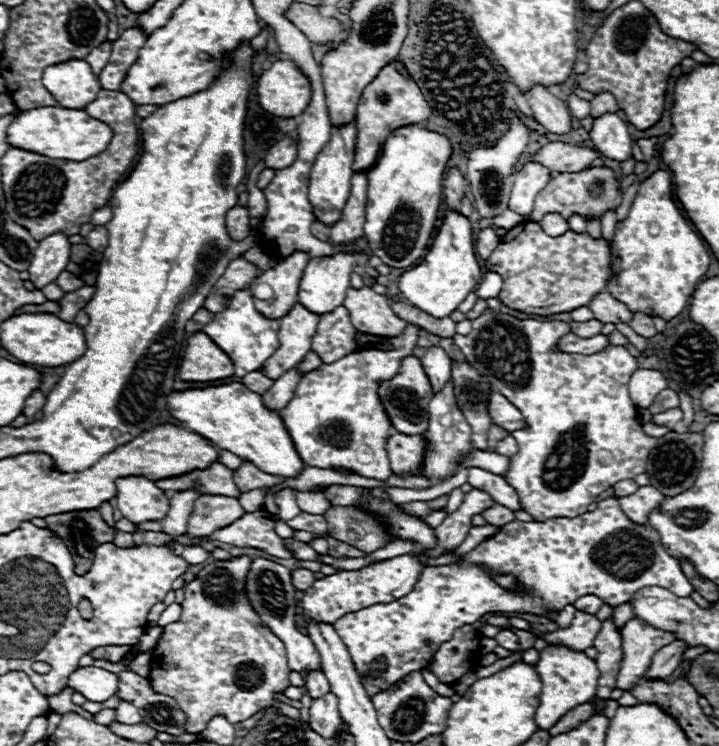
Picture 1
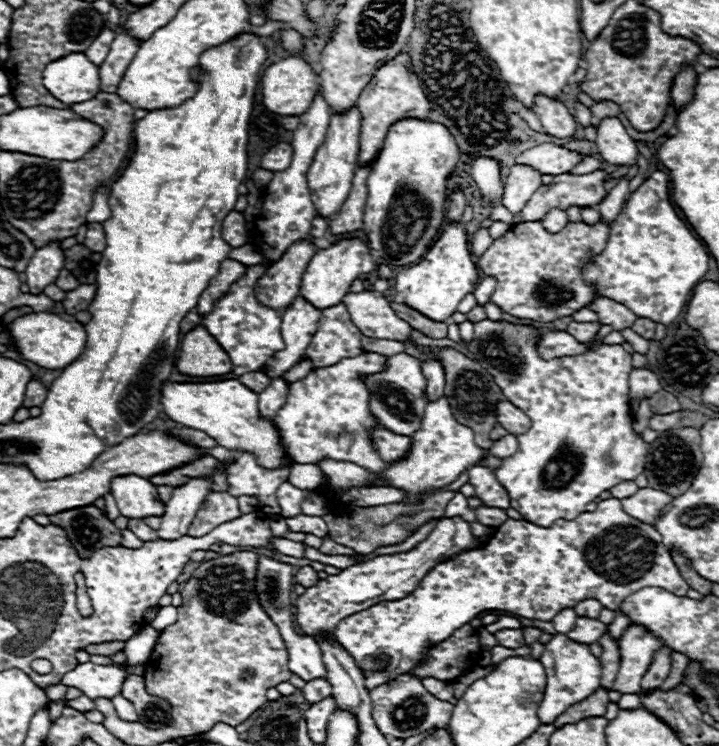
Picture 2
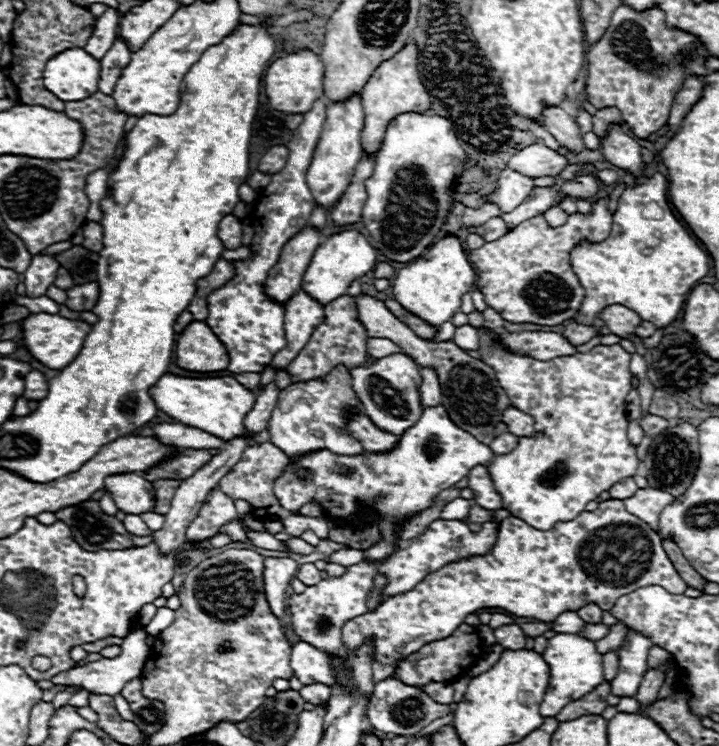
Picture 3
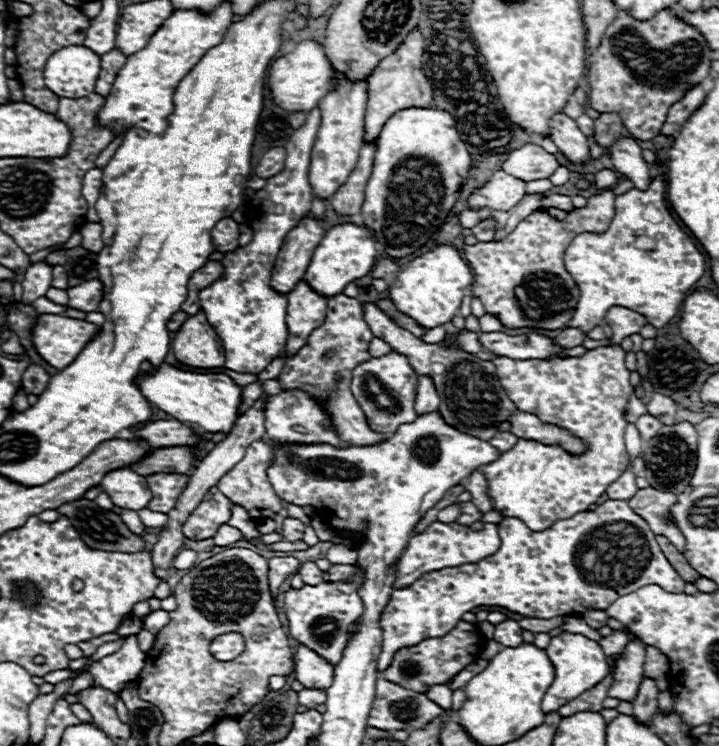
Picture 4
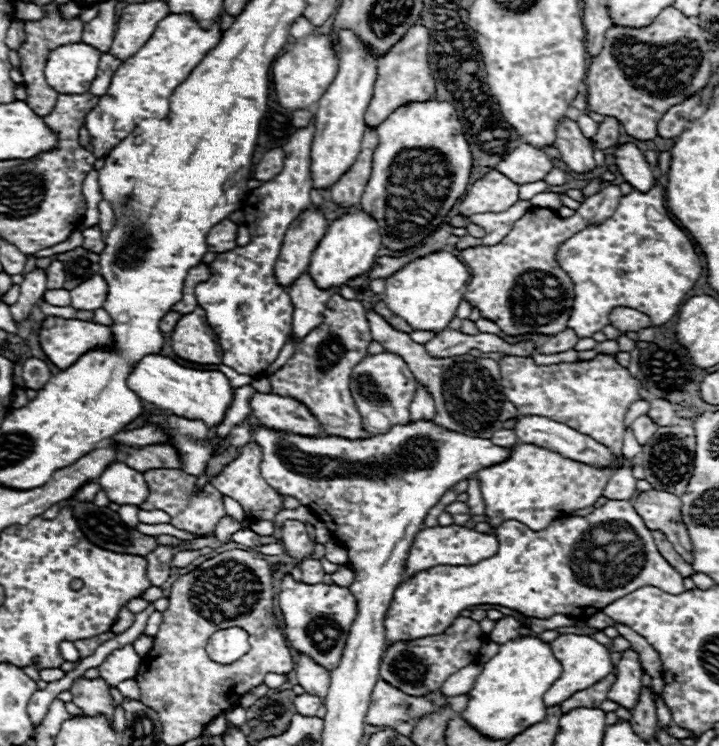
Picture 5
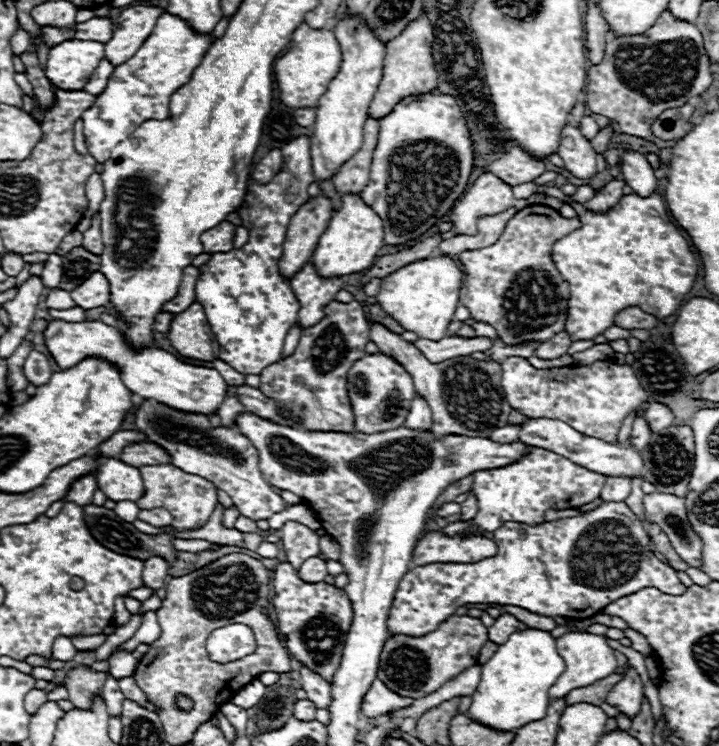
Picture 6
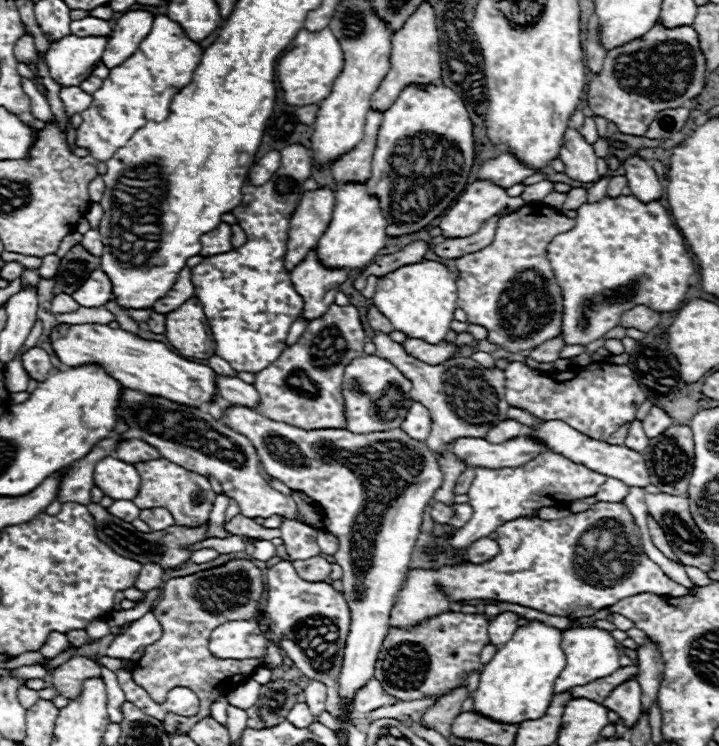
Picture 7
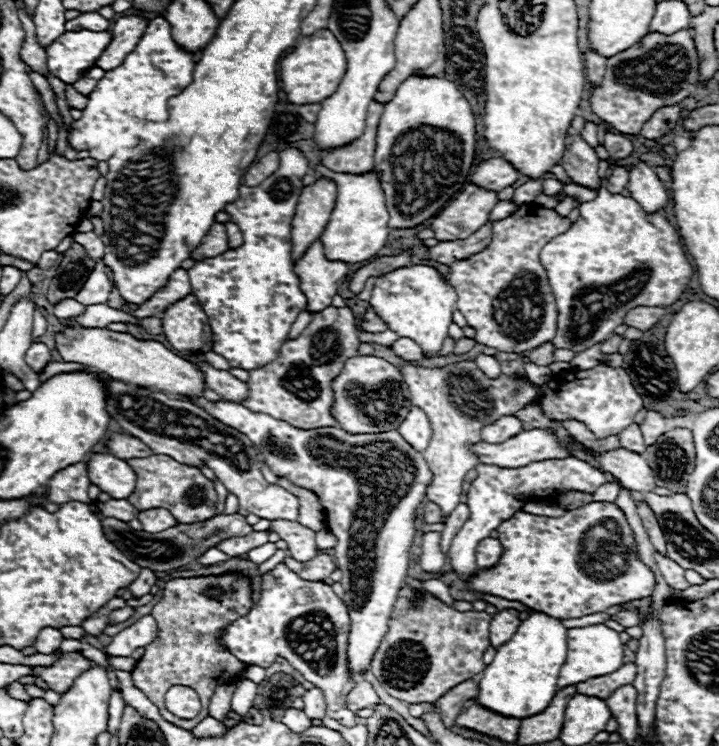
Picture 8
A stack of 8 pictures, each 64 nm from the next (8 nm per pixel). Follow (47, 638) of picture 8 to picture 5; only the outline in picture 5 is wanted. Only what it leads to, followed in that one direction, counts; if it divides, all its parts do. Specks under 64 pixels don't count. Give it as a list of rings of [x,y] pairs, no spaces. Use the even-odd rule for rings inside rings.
[[[62,642],[62,644],[60,644],[60,654],[62,654],[62,658],[64,658],[66,662],[76,662],[76,660],[80,660],[80,652],[76,650],[76,646],[74,646],[72,642]]]

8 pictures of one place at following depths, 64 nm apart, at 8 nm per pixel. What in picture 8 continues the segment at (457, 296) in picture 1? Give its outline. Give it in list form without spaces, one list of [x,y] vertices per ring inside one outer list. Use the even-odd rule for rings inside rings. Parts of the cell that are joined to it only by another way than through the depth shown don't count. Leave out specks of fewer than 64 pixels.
[[[416,264],[378,276],[370,304],[390,326],[390,330],[394,330],[398,336],[412,338],[428,354],[432,354],[442,348],[442,342],[448,336],[452,312],[456,310],[456,290],[444,282],[442,274],[434,266]]]

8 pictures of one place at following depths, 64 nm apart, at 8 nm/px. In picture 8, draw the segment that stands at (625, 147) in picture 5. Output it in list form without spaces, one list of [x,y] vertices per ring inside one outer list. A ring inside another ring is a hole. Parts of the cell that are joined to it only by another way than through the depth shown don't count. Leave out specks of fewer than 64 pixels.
[[[636,162],[628,168],[630,172],[630,180],[628,180],[628,190],[632,194],[632,198],[646,210],[646,212],[654,212],[660,210],[668,204],[670,196],[662,184],[662,180],[656,176],[656,172],[644,164],[644,162]]]

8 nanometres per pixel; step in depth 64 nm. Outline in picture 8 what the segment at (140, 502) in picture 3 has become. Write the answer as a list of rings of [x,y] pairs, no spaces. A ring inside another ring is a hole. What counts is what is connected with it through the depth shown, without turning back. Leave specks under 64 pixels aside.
[[[92,454],[88,464],[90,482],[112,498],[128,498],[134,492],[136,474],[126,460],[112,454]]]

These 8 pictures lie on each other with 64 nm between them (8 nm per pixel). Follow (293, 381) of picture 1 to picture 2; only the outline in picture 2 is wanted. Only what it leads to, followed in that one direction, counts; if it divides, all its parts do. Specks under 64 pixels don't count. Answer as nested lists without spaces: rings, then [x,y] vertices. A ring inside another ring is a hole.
[[[274,378],[270,382],[270,386],[264,392],[260,392],[260,396],[258,396],[260,414],[268,416],[268,418],[276,416],[288,398],[288,388],[290,388],[290,384],[284,378]]]

